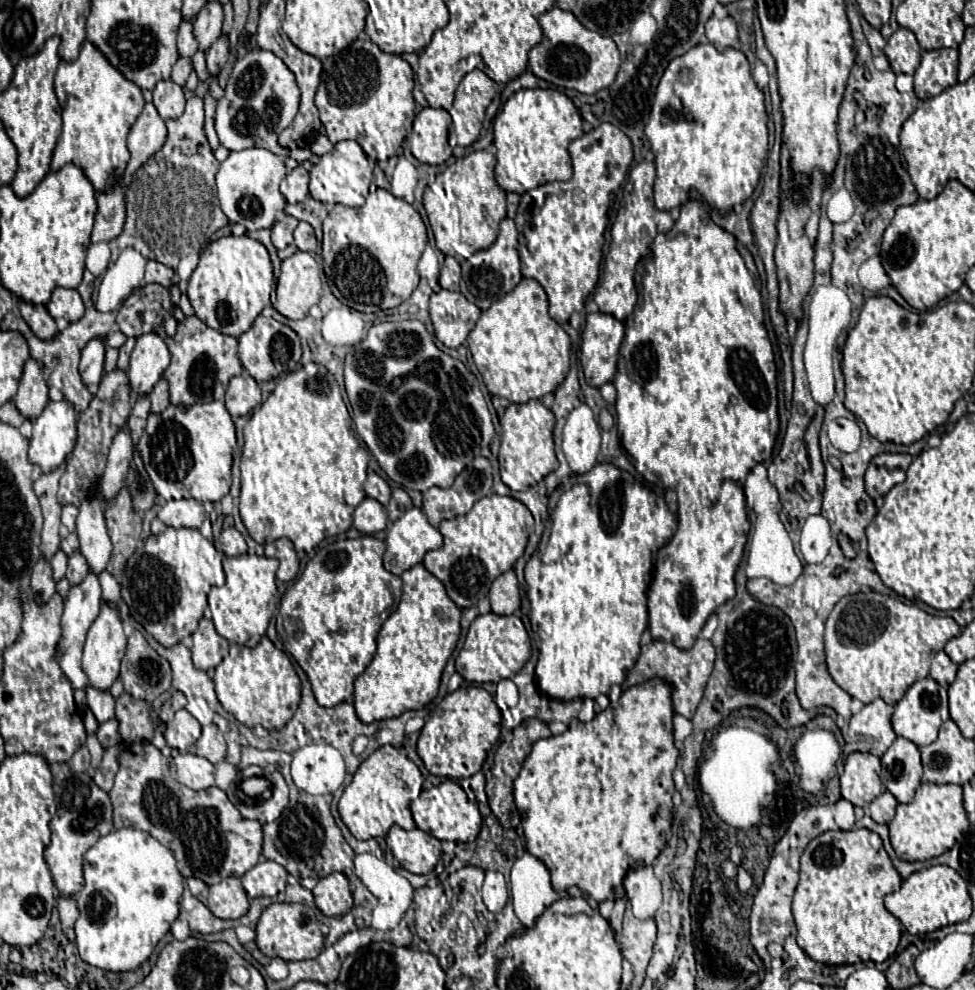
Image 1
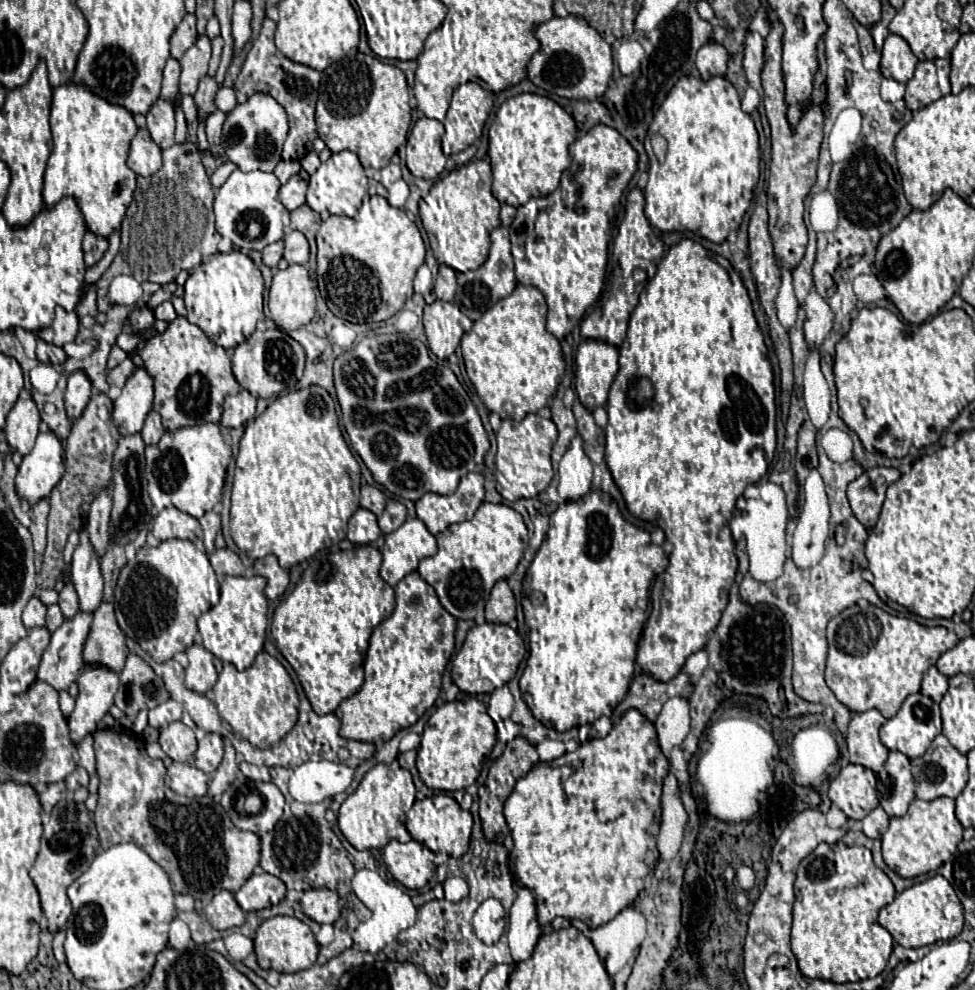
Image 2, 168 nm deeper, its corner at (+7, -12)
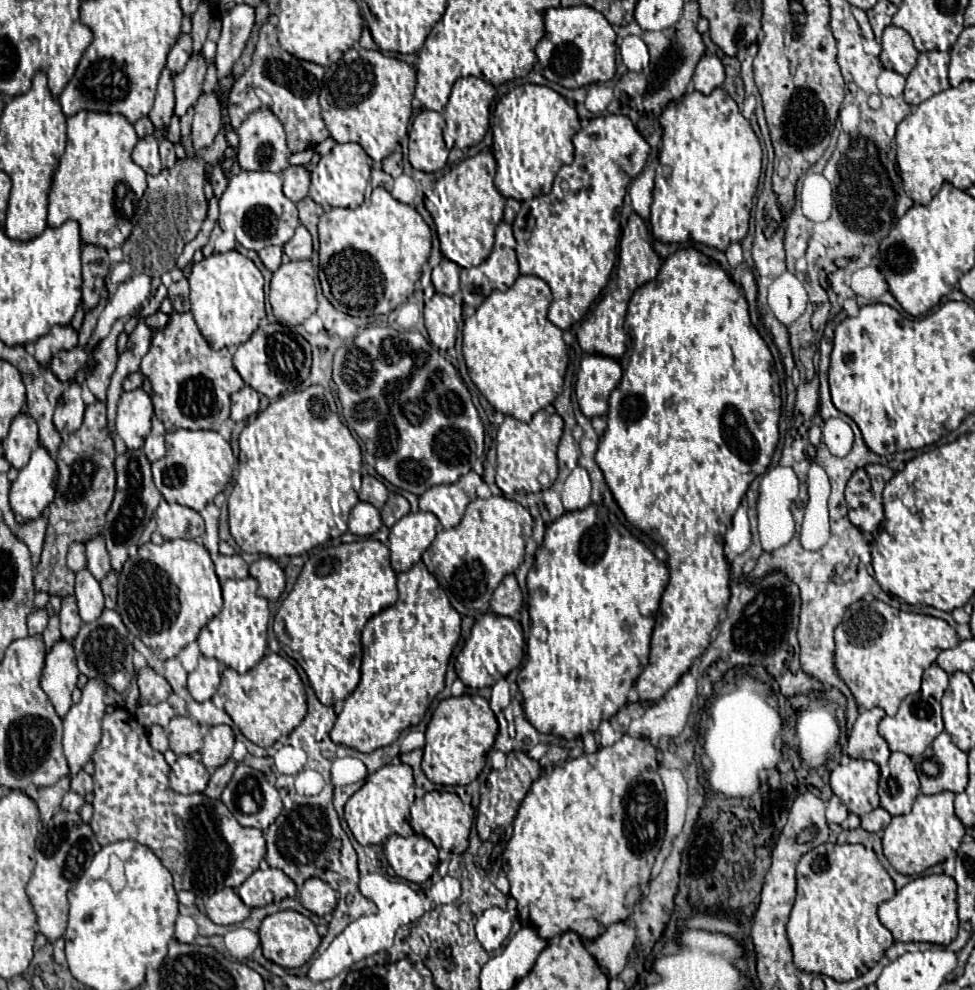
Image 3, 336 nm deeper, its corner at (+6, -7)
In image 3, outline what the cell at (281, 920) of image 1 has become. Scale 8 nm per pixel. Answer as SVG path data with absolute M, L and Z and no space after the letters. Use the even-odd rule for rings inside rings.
M281 910L281 912L267 916L261 922L259 938L261 938L261 946L263 946L263 956L283 968L299 968L299 966L307 964L309 958L315 954L315 950L321 944L321 936L317 932L315 924L307 916L303 916L295 910Z

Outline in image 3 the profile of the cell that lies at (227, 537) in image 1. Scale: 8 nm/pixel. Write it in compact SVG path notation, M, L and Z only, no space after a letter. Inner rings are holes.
M219 556L219 560L221 560L221 566L215 566L215 572L217 572L217 578L221 580L221 582L225 582L225 580L229 580L229 576L237 576L237 580L241 580L245 574L249 576L249 572L245 572L245 560L241 558L241 556Z

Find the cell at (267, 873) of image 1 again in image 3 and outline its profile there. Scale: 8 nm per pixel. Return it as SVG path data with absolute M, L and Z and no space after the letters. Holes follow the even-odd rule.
M275 868L257 870L239 886L239 896L249 908L267 906L269 902L281 902L287 897L293 898L295 892L295 882Z

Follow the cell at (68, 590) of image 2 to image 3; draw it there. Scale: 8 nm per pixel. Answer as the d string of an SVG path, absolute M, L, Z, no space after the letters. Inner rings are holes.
M67 596L63 600L61 612L59 612L59 620L61 620L61 634L65 640L73 640L81 628L81 618L77 614L77 602L73 596Z

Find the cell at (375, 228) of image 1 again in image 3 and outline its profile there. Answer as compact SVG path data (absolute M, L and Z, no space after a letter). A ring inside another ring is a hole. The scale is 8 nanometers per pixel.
M373 188L371 198L367 202L364 198L365 194L361 206L355 210L331 208L319 220L319 264L327 276L331 294L337 300L335 308L363 318L371 314L389 314L403 304L413 294L421 268L431 256L431 228L413 206L397 202L385 188Z

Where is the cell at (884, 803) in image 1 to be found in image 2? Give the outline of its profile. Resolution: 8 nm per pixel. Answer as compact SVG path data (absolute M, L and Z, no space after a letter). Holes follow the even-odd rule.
M876 807L874 811L870 811L864 819L862 819L862 833L866 837L872 839L880 839L882 833L888 829L888 821L890 817L886 815L886 811L882 807Z

